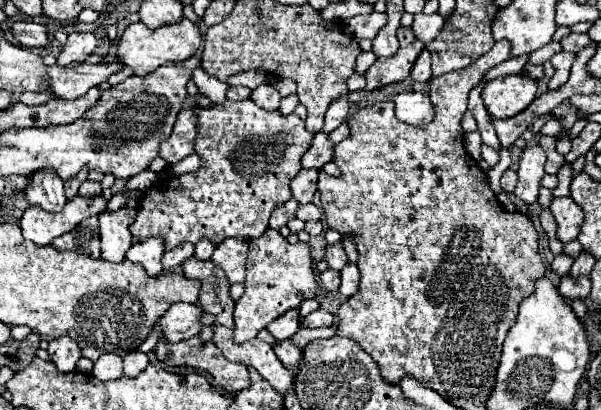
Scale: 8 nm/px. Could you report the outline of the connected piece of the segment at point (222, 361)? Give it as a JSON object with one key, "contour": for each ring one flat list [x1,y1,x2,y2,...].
{"contour":[[191,337,175,345,165,345,165,341,159,341,155,353,161,363,167,361,173,367,187,365,205,369,215,379,215,383,229,393,237,393,251,385,247,365,227,361,219,347,211,341,205,343,199,337]]}

